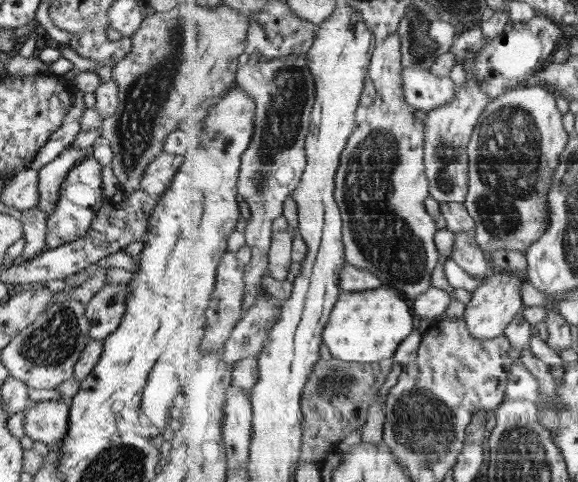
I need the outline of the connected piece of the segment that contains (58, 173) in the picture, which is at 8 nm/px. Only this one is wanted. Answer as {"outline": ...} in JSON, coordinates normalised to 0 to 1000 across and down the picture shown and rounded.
{"outline":[[[159,305],[145,309],[109,309],[90,334],[64,353],[66,423],[73,442],[87,446],[93,438],[106,373],[114,365],[119,349],[138,330],[159,320]]]}

